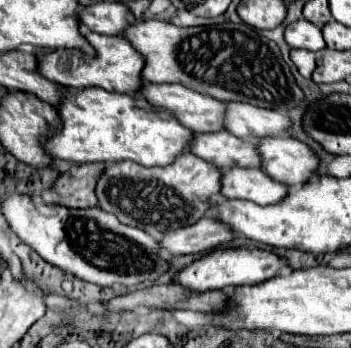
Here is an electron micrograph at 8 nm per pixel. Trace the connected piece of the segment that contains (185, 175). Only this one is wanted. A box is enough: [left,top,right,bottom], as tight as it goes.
[95,152,221,238]

